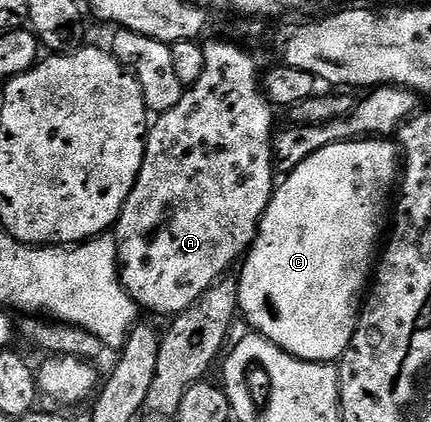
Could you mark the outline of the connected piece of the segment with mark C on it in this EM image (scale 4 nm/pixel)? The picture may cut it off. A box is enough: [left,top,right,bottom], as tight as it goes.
[237,137,399,364]

